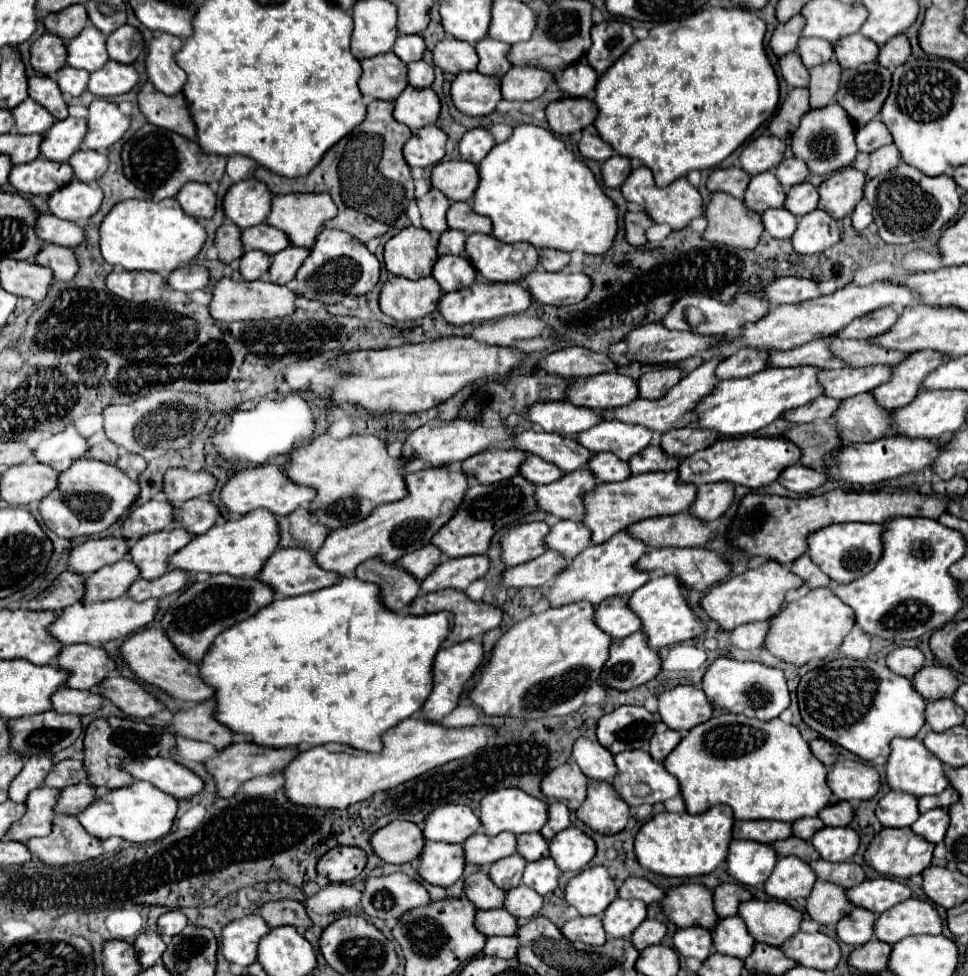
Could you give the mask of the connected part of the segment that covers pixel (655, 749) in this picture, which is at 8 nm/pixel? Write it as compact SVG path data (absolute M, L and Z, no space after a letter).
M667 729L665 733L655 733L651 739L651 745L649 745L649 753L653 755L653 759L663 763L665 757L677 747L681 737L683 735L679 731L671 731L671 729Z

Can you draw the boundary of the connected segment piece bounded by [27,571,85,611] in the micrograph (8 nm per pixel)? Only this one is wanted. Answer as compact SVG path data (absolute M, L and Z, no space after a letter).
M71 571L61 573L49 589L29 601L31 611L63 611L65 607L83 599L83 581Z

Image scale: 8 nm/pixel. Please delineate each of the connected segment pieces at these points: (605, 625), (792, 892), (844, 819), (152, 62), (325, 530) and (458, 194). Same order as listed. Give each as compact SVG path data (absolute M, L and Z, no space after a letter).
M623 597L607 599L605 603L601 603L595 609L593 621L597 627L601 627L601 631L611 635L613 639L625 639L627 635L641 631L641 627L639 627L641 623L639 623L637 615L631 615L629 607L625 607Z
M779 857L773 875L765 883L765 893L769 897L783 897L781 901L791 901L807 897L817 881L815 871L809 863L799 857Z
M839 801L833 805L827 805L819 817L825 821L825 825L829 827L845 827L853 821L853 805L849 801Z
M167 33L157 35L149 43L147 51L147 73L151 83L157 91L165 95L177 95L183 91L183 85L187 83L187 73L177 65L175 53L181 51L183 39L173 37Z
M303 507L279 519L278 525L282 547L301 547L309 553L317 553L329 535L329 527L321 527L321 523L309 523L309 513Z
M441 161L433 167L431 181L451 201L469 201L479 185L479 171L469 161Z

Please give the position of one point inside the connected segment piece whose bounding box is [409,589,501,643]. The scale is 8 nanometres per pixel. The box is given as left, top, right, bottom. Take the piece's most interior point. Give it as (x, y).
(472, 619)

